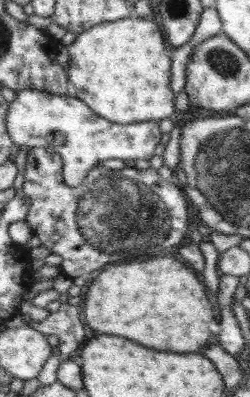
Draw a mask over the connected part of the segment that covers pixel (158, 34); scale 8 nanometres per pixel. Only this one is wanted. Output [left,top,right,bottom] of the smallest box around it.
[68,16,175,124]

